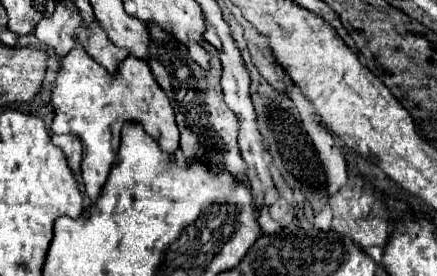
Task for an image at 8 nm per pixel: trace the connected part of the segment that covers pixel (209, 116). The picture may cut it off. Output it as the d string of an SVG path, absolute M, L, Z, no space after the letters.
M150 26L152 32L152 44L150 44L150 58L148 64L152 68L152 74L156 82L162 86L166 96L170 98L170 104L176 114L176 124L180 128L180 148L184 152L184 158L188 164L192 162L206 162L208 168L230 170L232 178L236 182L246 182L246 162L240 156L238 148L238 120L234 112L224 102L224 92L220 86L222 76L222 64L218 58L218 50L204 42L204 48L212 54L210 68L202 70L190 56L184 44L180 44L176 38L172 38L166 30L158 26Z

